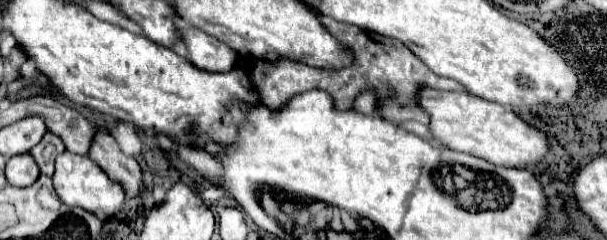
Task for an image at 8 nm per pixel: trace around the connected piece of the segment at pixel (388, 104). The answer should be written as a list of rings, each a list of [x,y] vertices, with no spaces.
[[[321,16],[321,22],[345,44],[349,44],[355,52],[355,62],[349,68],[343,70],[323,70],[323,68],[313,68],[301,62],[293,62],[293,60],[277,60],[277,62],[255,62],[255,66],[251,68],[251,78],[253,84],[257,86],[263,104],[269,110],[281,110],[295,94],[303,94],[307,90],[327,90],[335,102],[337,110],[349,110],[351,104],[355,102],[355,98],[369,90],[375,92],[377,96],[377,114],[383,120],[389,122],[409,122],[409,120],[417,120],[423,126],[429,126],[429,114],[419,106],[419,92],[423,88],[437,88],[437,90],[461,90],[463,86],[459,86],[459,82],[451,80],[451,78],[441,78],[437,74],[433,74],[425,62],[421,62],[419,58],[415,58],[415,54],[411,54],[411,50],[407,50],[407,46],[403,46],[403,42],[395,40],[395,38],[385,38],[379,34],[373,34],[369,30],[363,30],[359,26],[353,24],[345,24],[345,22],[337,22],[329,16]]]

